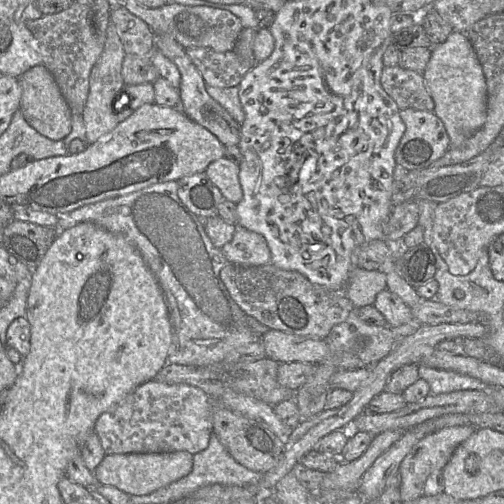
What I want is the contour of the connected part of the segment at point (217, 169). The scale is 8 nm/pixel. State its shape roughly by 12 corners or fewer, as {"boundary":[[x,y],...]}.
{"boundary":[[223,157],[205,172],[226,200],[242,200],[239,165]]}

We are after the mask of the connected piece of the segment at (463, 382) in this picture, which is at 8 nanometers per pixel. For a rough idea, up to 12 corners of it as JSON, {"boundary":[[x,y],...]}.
{"boundary":[[418,364],[433,395],[461,390],[490,392],[478,379]]}

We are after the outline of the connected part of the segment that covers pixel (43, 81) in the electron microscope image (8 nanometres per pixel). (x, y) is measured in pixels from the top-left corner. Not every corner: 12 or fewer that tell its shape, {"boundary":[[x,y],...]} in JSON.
{"boundary":[[52,74],[19,76],[20,110],[51,140],[71,131],[72,113]]}

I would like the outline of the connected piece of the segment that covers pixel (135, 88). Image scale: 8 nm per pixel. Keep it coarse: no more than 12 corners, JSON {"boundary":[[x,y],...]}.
{"boundary":[[153,83],[124,85],[112,101],[121,120],[153,104]]}

